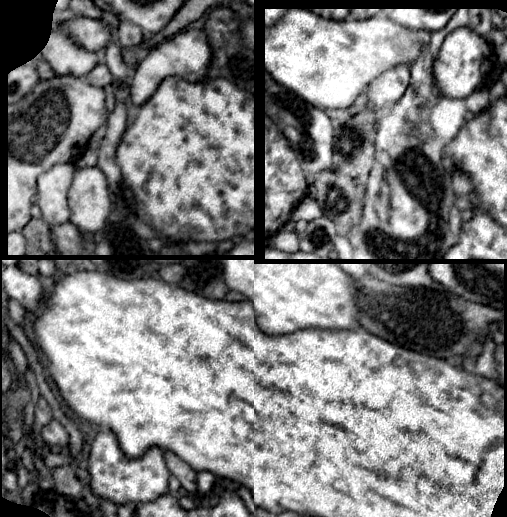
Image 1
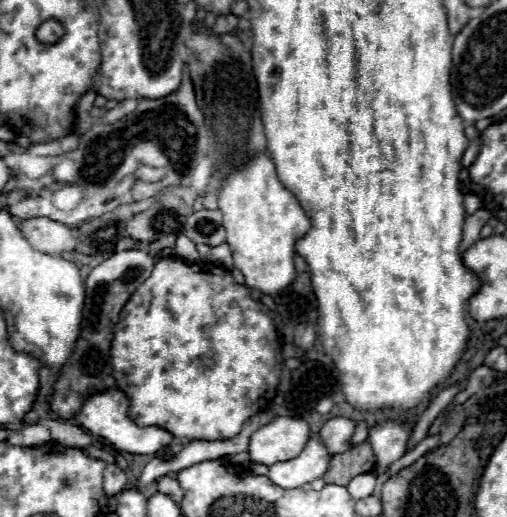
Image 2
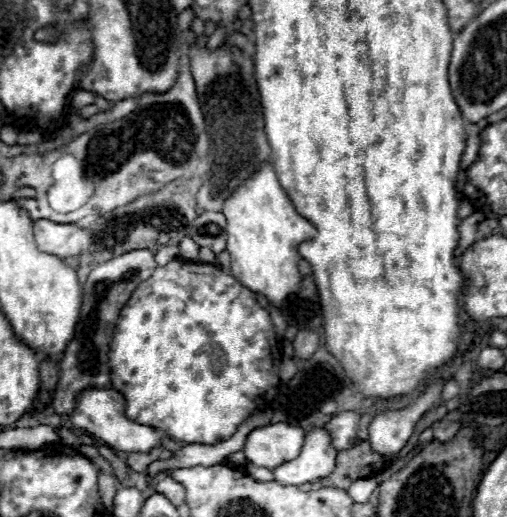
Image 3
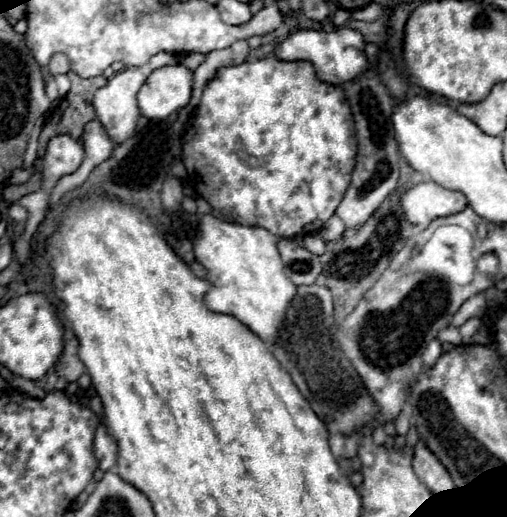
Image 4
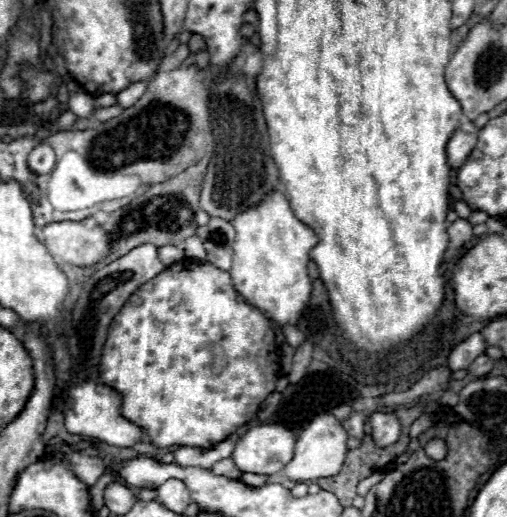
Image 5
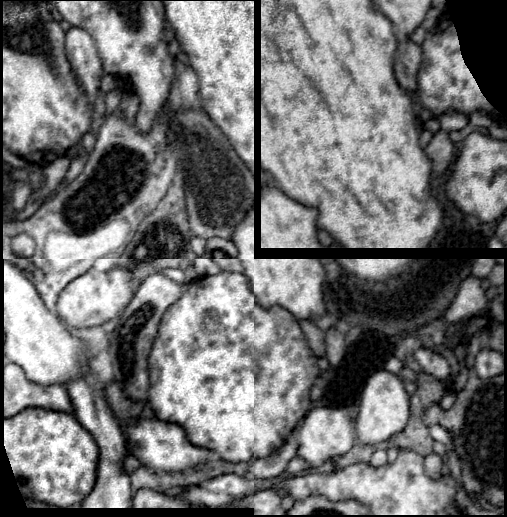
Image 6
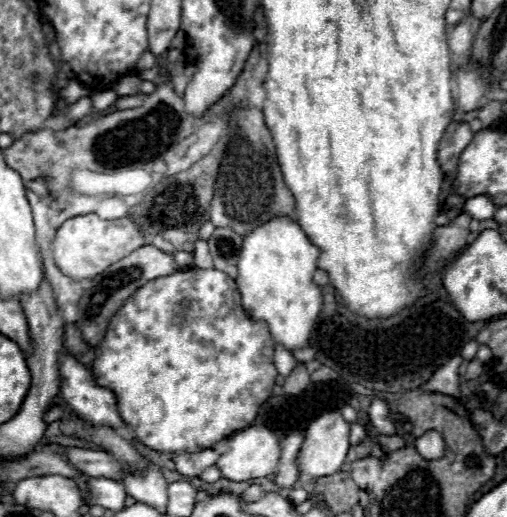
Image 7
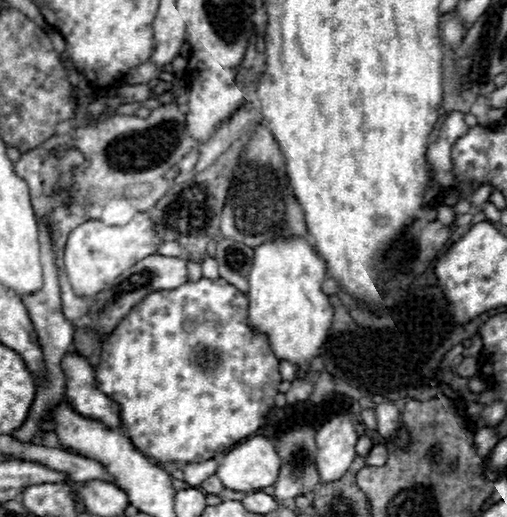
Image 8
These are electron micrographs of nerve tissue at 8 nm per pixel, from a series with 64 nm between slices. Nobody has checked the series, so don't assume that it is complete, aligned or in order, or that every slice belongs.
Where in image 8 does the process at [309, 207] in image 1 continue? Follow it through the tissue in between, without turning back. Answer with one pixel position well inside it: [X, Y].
[210, 267]

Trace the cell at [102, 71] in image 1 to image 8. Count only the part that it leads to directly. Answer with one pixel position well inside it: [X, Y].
[190, 503]

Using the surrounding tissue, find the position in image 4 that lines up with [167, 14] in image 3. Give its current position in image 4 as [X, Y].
[430, 448]

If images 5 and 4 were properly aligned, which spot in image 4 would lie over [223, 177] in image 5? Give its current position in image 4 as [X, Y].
[314, 321]

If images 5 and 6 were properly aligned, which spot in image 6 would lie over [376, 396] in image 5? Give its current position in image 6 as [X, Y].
[415, 339]

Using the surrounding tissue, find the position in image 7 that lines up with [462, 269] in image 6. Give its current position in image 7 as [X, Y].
[445, 349]

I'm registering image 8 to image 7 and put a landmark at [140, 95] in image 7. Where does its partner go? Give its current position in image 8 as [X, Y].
[146, 103]

